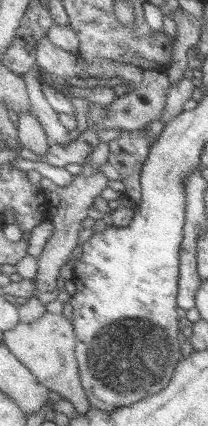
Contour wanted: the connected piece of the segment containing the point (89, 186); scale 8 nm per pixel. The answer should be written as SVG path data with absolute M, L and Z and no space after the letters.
M85 163L78 175L72 176L70 184L64 187L58 187L55 190L58 194L59 202L56 216L51 218L54 229L50 233L48 242L46 242L43 251L37 257L38 271L33 279L36 287L34 295L47 305L57 299L60 289L60 269L70 259L72 251L80 242L78 241L78 233L83 229L82 221L88 217L88 208L93 206L93 201L100 197L103 189L108 187L108 180L105 178L97 164Z

